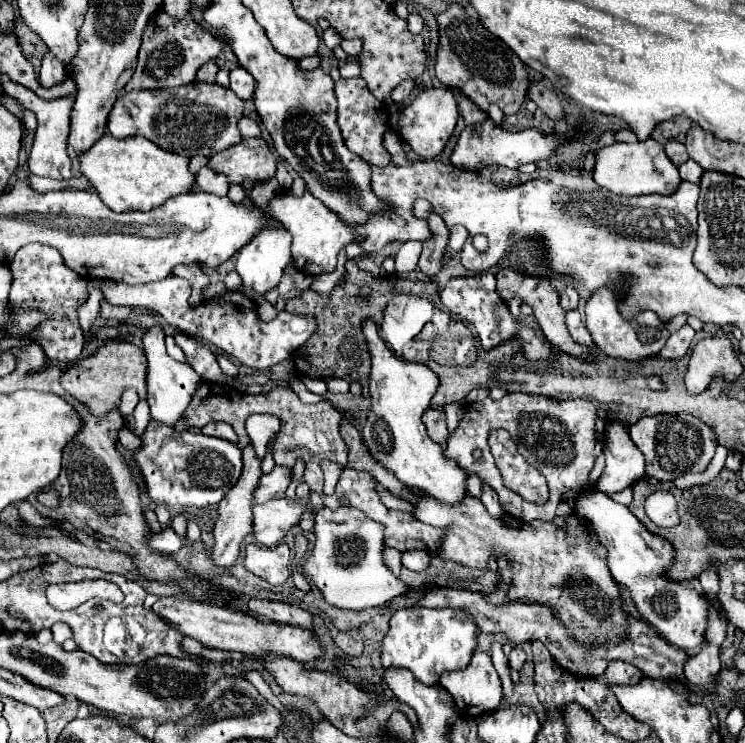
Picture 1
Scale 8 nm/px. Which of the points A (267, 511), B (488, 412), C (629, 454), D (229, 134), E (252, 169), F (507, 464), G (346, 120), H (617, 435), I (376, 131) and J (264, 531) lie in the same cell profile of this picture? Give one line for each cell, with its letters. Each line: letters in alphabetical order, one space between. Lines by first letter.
A J
B
C H
D
E
F
G I

